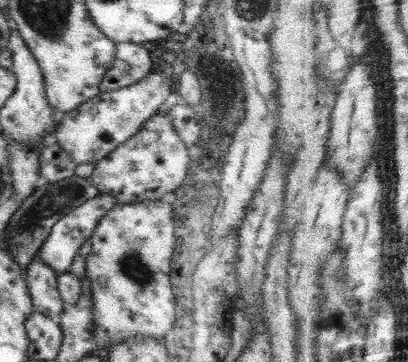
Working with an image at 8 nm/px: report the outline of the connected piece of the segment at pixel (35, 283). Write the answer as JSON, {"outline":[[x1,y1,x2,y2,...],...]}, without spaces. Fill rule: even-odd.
{"outline":[[38,256,27,266,24,279,33,304,34,312,57,318,63,311,65,302,57,287,58,272,44,265]]}

